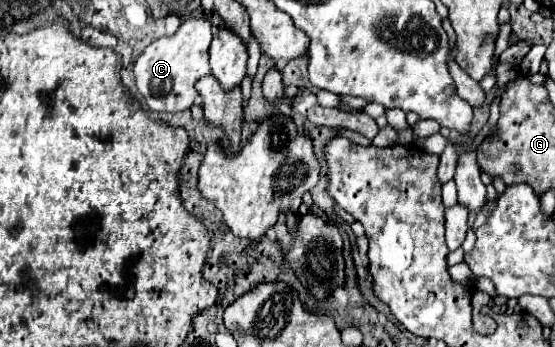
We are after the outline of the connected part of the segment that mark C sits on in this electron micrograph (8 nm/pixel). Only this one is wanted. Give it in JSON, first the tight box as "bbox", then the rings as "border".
{"bbox":[135,18,211,112],"border":[[[205,18],[185,20],[173,36],[165,36],[149,44],[135,62],[135,78],[139,96],[155,112],[181,112],[195,104],[199,96],[195,82],[209,74],[209,44],[211,44],[211,22]]]}

